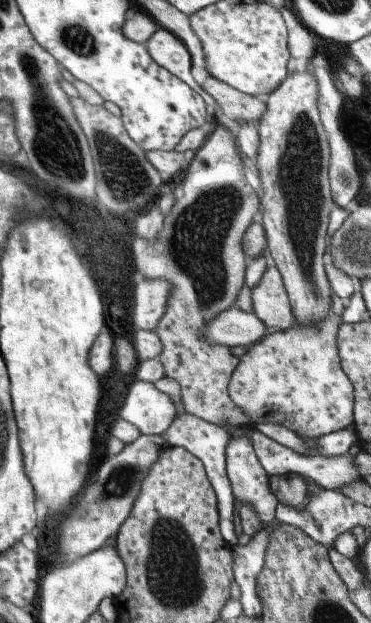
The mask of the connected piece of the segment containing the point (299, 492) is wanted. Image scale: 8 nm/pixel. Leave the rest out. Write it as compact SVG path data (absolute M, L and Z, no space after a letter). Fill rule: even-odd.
M287 473L280 476L269 476L269 485L277 501L300 509L308 497L308 485L300 474Z

